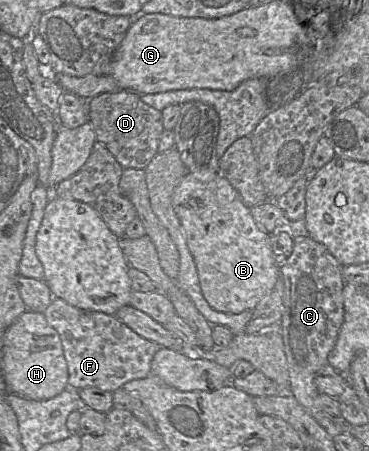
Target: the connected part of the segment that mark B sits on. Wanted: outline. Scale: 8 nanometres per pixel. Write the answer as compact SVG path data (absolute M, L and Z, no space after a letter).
M188 172L174 191L173 207L196 264L199 284L208 304L213 309L228 314L253 311L273 290L280 276L280 259L275 255L271 236L259 228L250 207L220 172Z

